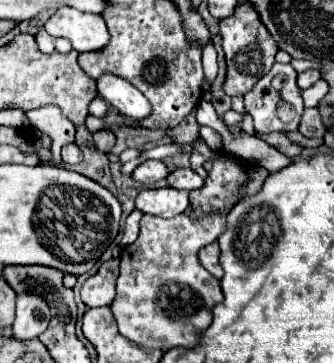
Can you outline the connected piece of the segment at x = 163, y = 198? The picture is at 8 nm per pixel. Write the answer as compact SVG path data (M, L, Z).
M172 187L142 189L136 197L136 209L156 217L176 217L188 211L188 207L188 191L176 191Z

